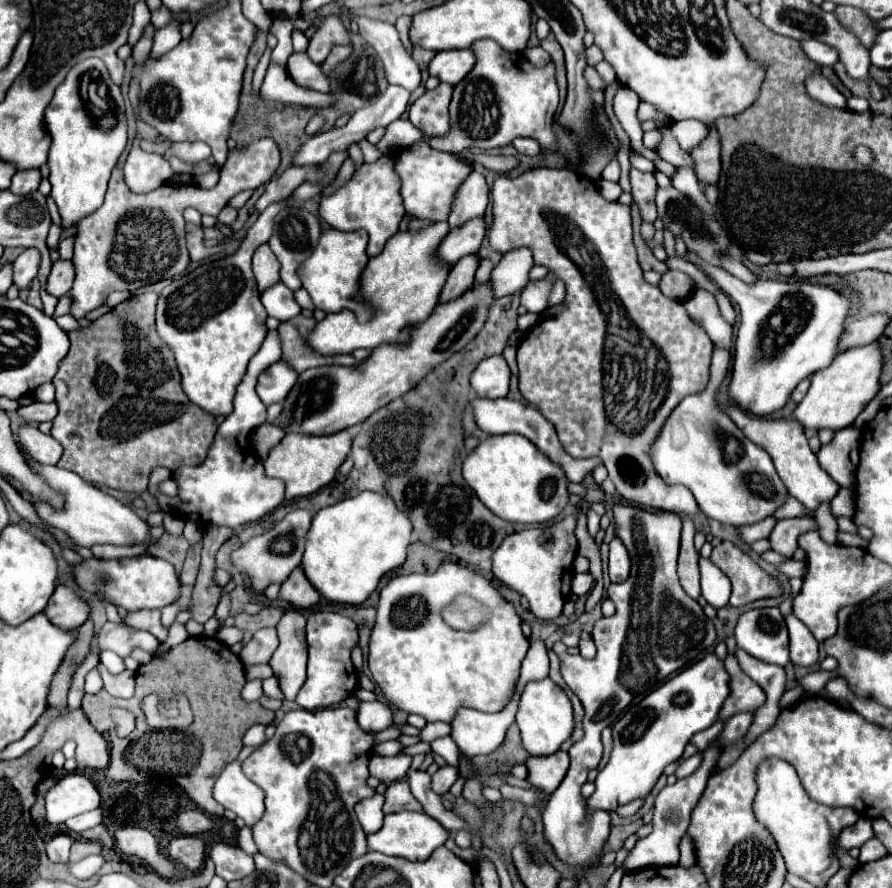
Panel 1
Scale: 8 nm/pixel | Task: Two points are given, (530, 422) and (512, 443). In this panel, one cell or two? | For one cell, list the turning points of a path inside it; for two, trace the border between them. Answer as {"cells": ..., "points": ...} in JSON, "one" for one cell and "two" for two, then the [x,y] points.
{"cells":"two","points":[[488,435],[520,434],[524,436],[539,449],[539,452],[547,455],[551,462],[560,465],[568,481]]}

